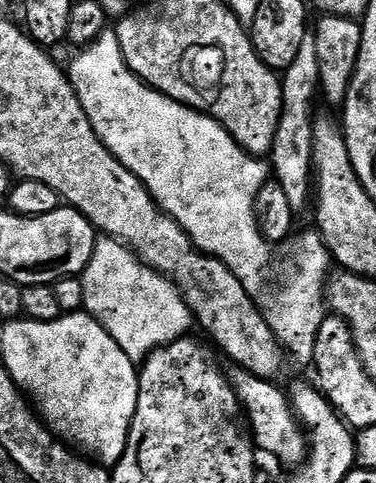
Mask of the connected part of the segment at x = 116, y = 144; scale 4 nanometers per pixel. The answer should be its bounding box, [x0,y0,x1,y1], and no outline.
[67,28,271,296]

